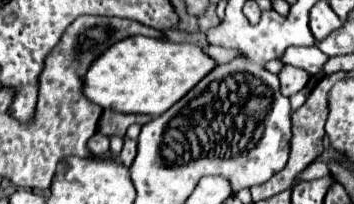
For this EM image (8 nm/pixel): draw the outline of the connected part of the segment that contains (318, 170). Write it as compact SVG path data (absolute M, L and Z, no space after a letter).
M315 161L299 175L299 179L317 179L317 177L325 177L327 173L329 173L329 167L321 161Z

